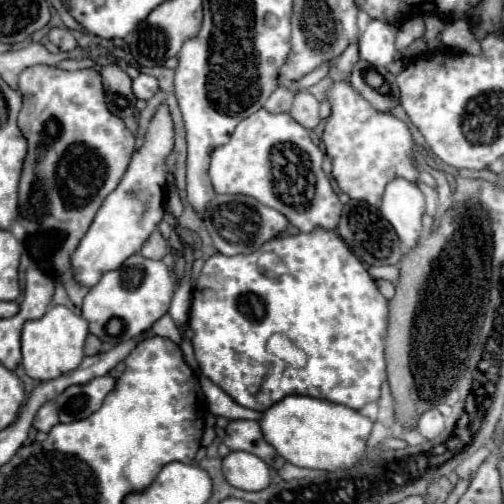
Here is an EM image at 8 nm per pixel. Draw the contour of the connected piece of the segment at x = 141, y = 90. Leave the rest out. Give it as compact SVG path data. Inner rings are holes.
M140 74L140 76L134 80L132 88L134 88L136 98L142 98L142 100L150 100L150 98L160 90L158 80L156 80L154 76L150 76L150 74Z

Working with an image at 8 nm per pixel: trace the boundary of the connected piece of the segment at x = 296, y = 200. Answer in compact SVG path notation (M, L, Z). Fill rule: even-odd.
M262 108L236 126L230 142L214 150L210 180L218 194L246 194L280 210L300 232L312 232L316 226L334 230L342 204L322 172L322 160L322 150L310 140L304 126L290 114L272 114Z

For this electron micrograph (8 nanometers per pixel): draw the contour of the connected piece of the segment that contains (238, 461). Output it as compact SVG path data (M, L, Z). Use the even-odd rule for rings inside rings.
M230 452L222 462L222 472L226 480L240 490L258 492L270 484L268 466L250 452Z

